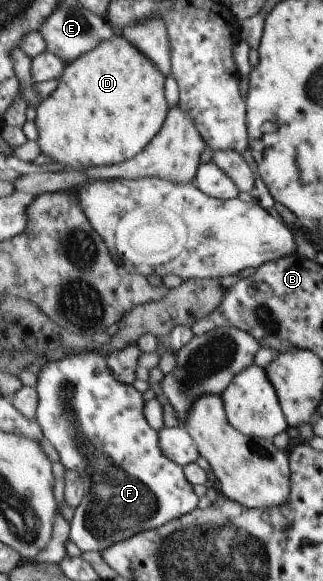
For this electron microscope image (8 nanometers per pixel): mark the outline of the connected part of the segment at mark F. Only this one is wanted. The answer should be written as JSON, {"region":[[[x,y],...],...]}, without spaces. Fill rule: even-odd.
{"region":[[[88,351],[83,353],[62,353],[57,358],[48,358],[42,363],[40,375],[36,383],[39,394],[39,407],[37,408],[38,422],[43,426],[44,436],[55,448],[60,456],[60,462],[67,468],[73,469],[85,478],[86,494],[83,503],[75,509],[73,520],[70,522],[71,533],[69,540],[81,548],[82,552],[100,552],[113,547],[116,543],[132,538],[137,534],[163,527],[170,521],[177,520],[180,517],[187,516],[188,513],[198,508],[198,495],[194,491],[193,484],[188,481],[184,468],[177,465],[171,458],[160,450],[159,431],[153,429],[144,414],[146,402],[142,393],[131,384],[124,384],[115,375],[111,373],[110,366],[107,365],[106,355],[102,352]]]}

